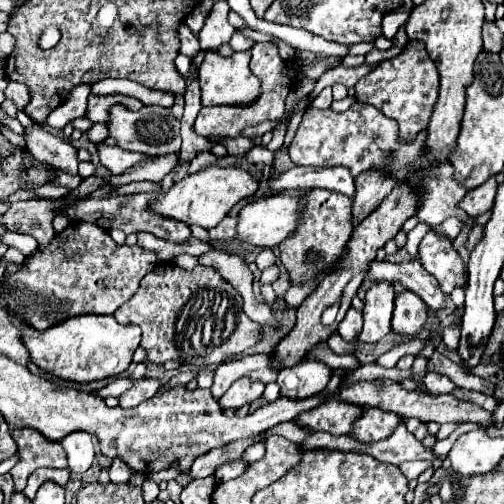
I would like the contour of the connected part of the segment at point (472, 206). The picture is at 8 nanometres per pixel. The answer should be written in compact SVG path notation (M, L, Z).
M490 177L490 179L488 179L486 183L482 183L480 187L470 189L470 191L466 193L466 197L464 197L458 205L460 205L460 209L464 209L470 217L478 217L478 215L482 215L482 213L486 213L486 211L492 209L492 203L494 203L494 197L496 197L496 189L498 189L496 179Z

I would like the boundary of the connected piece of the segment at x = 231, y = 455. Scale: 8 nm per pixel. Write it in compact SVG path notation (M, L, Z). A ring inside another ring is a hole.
M246 439L246 441L236 441L236 443L230 443L228 447L220 447L220 449L212 449L208 455L202 455L196 459L196 463L192 463L188 475L190 479L200 479L200 477L208 477L210 473L214 473L222 463L226 461L234 461L234 459L240 459L244 449L248 445L252 445L254 441L252 439Z

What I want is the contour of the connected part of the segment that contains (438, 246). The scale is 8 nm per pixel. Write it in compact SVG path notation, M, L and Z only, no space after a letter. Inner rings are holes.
M430 229L424 235L418 249L418 261L428 273L432 273L438 279L440 289L444 293L452 293L456 285L466 283L464 263L460 255L452 249L452 241L436 233L434 229Z

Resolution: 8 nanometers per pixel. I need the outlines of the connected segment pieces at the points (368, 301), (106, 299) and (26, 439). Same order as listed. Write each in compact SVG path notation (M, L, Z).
M374 283L364 299L364 327L358 335L360 341L376 343L388 335L394 311L394 291L390 283Z
M70 223L48 247L38 247L28 255L18 275L4 277L2 303L36 329L48 329L74 315L112 315L136 293L140 279L156 263L156 255L138 245L118 247L110 233L96 223Z
M14 429L14 441L18 443L20 461L10 469L14 479L14 489L22 491L26 487L26 479L38 467L68 467L68 459L60 443L46 439L36 429Z

